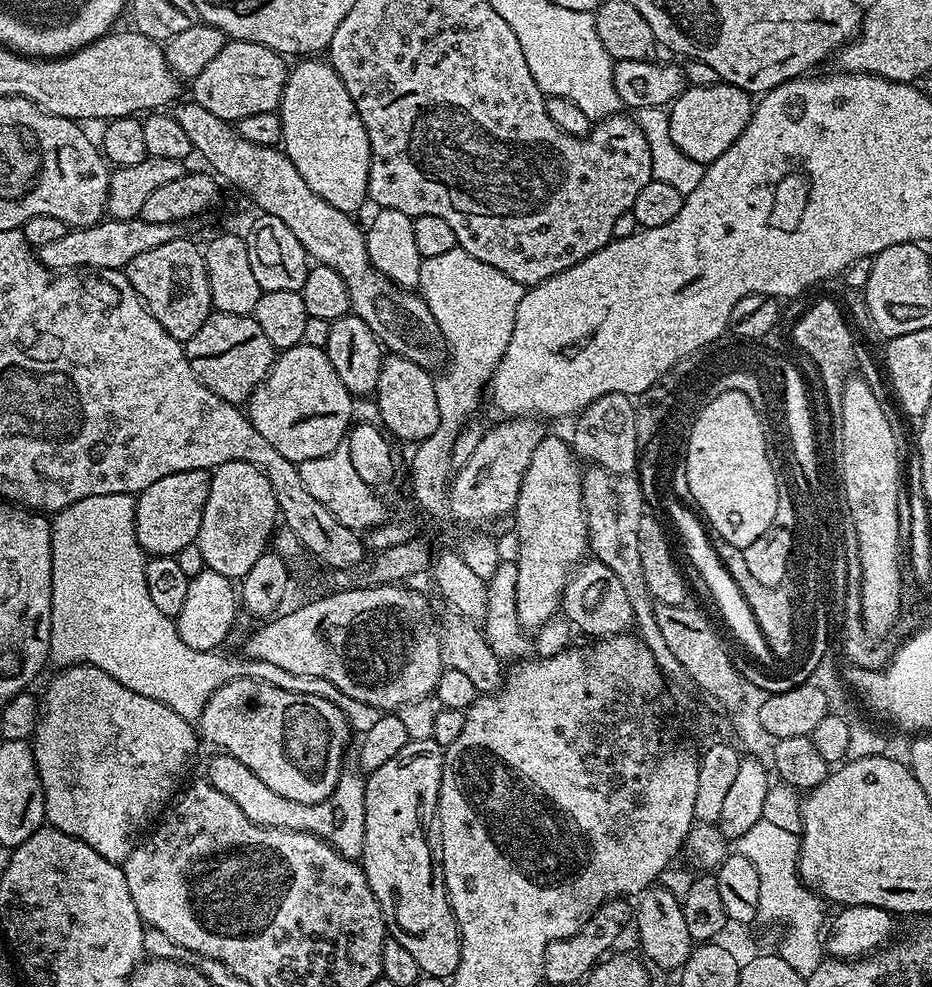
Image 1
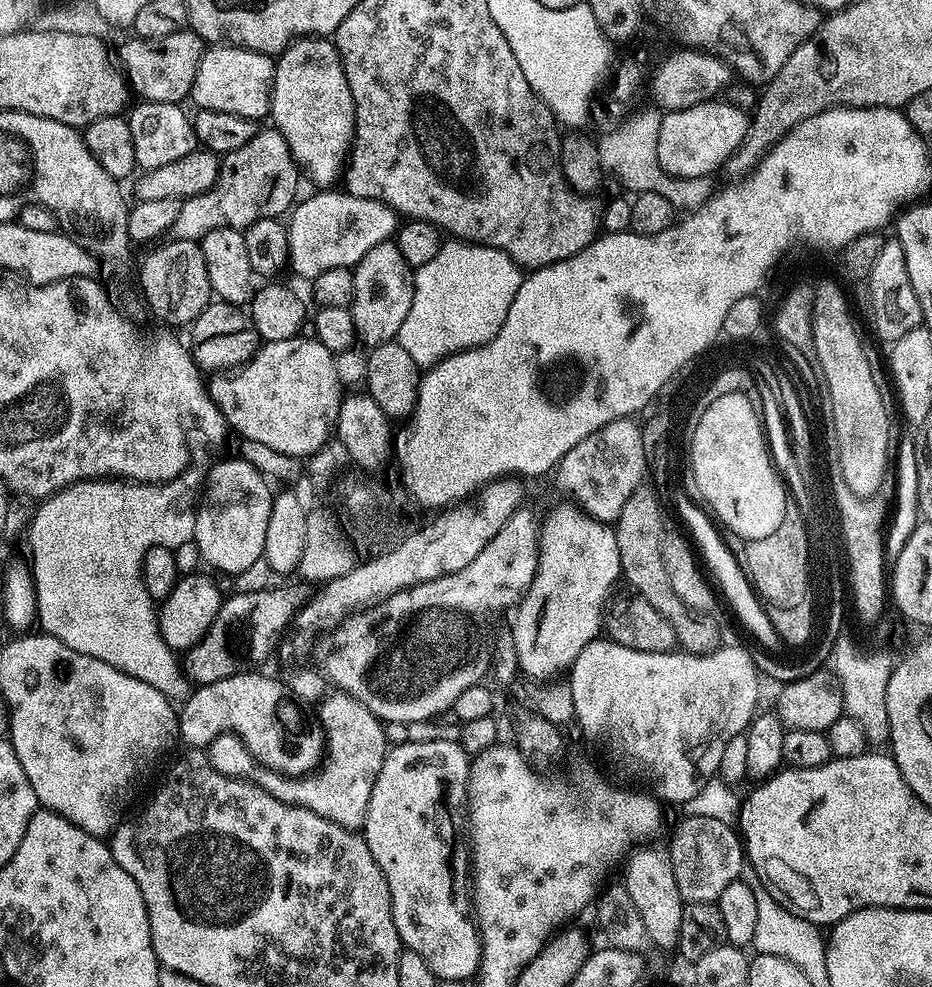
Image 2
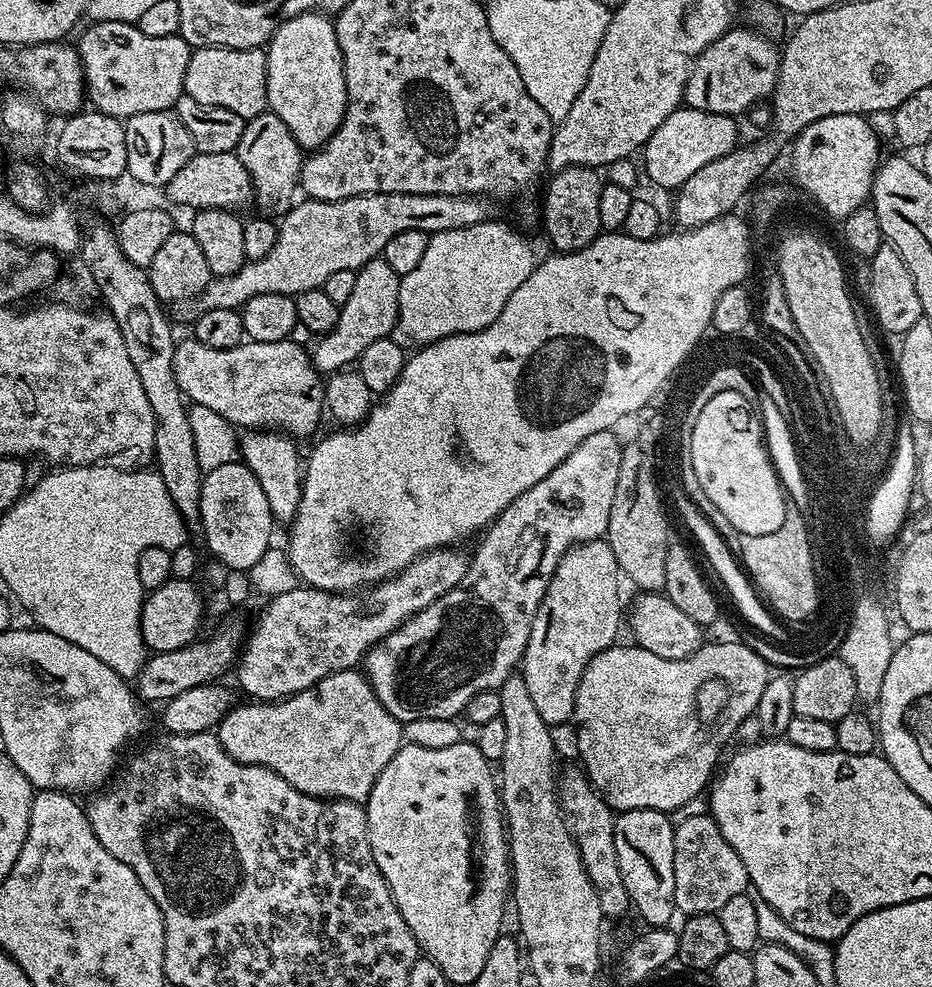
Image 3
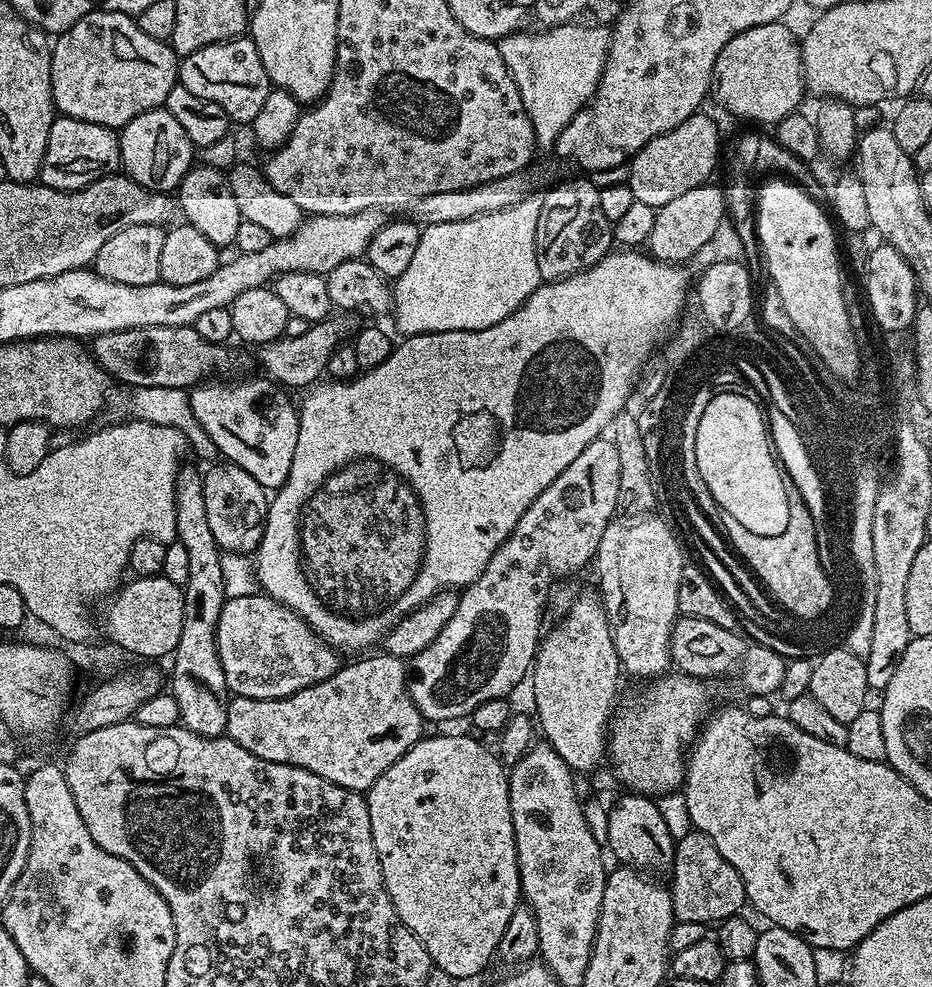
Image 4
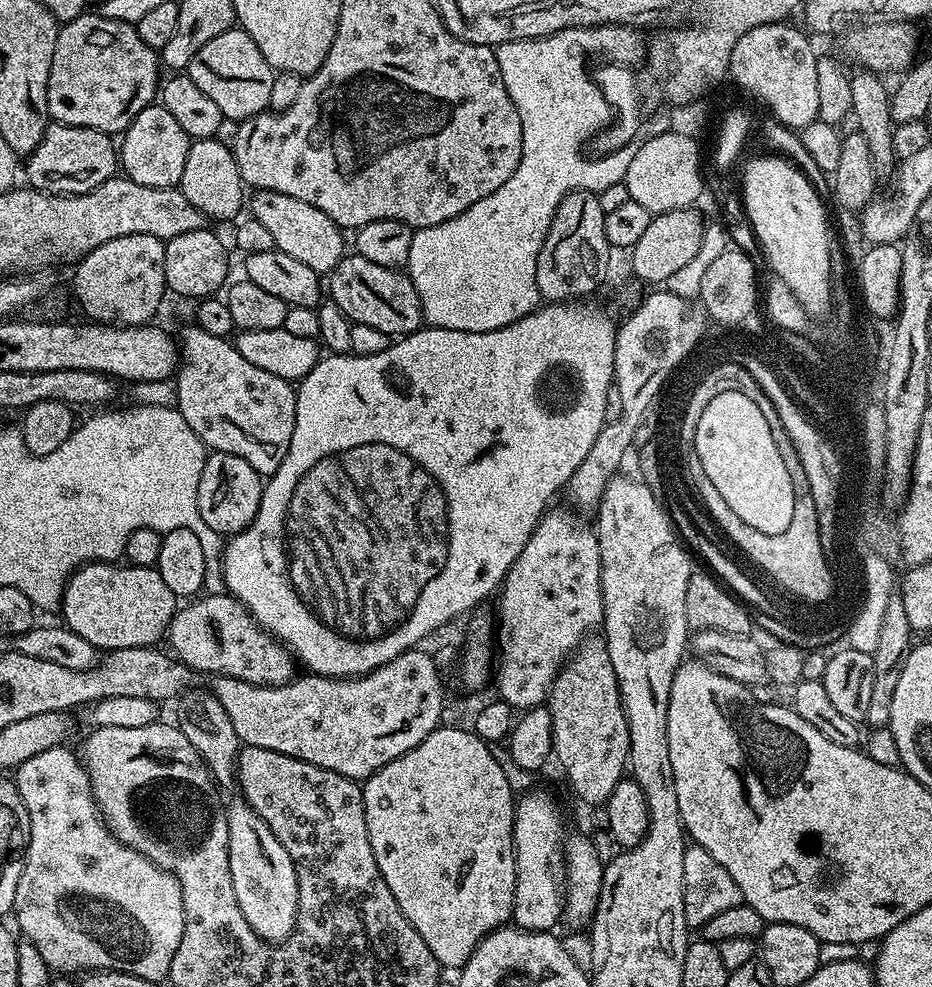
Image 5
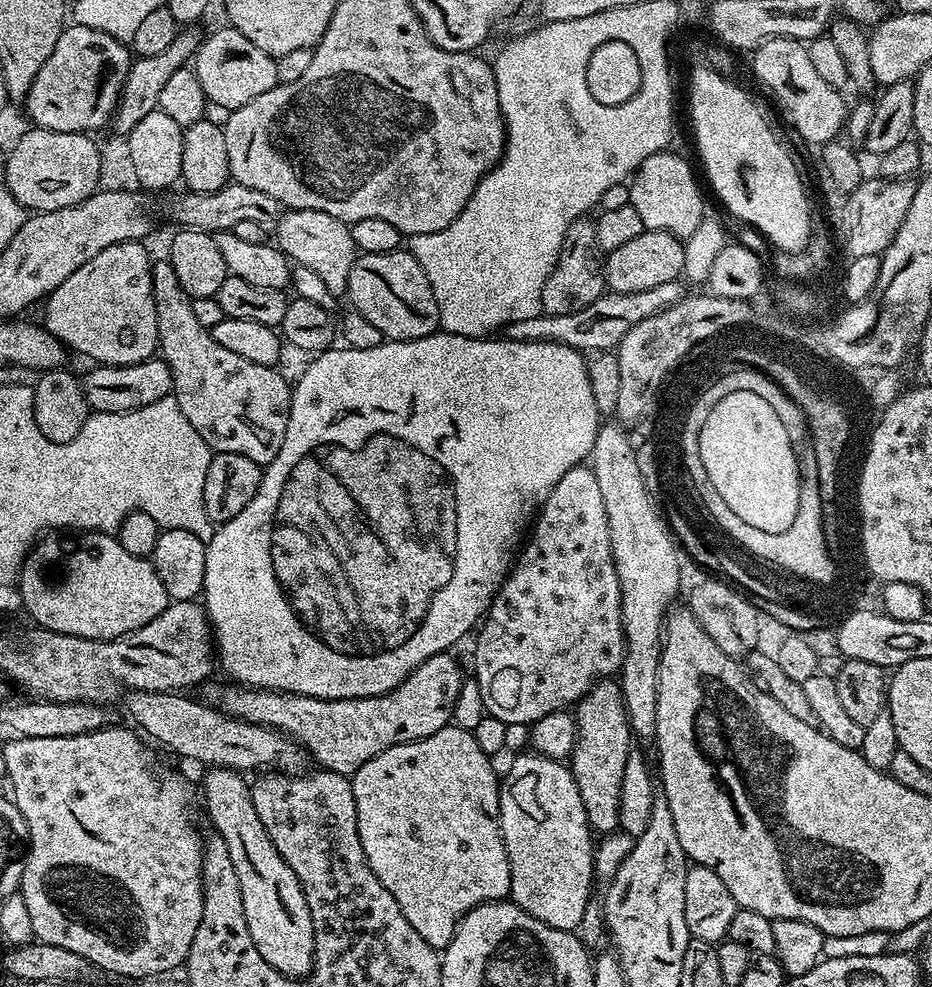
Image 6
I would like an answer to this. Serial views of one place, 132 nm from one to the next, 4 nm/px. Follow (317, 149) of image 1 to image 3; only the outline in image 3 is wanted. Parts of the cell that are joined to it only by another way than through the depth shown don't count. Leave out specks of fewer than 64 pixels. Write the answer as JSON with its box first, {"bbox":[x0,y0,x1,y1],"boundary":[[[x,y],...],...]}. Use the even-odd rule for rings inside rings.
{"bbox":[266,11,348,150],"boundary":[[[317,11],[303,12],[276,27],[276,32],[266,45],[268,53],[268,77],[266,78],[266,94],[268,108],[290,129],[290,134],[298,142],[302,150],[321,148],[338,130],[342,118],[346,114],[348,95],[346,94],[346,74],[342,62],[342,50],[338,46],[335,23],[327,15]]]}

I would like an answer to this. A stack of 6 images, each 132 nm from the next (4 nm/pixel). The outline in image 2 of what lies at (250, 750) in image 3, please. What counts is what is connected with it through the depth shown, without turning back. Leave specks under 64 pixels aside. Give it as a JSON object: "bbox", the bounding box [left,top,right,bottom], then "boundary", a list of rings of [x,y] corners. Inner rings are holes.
{"bbox":[208,694,390,829],"boundary":[[[347,694],[325,695],[319,701],[319,708],[318,723],[324,730],[326,751],[319,769],[307,776],[283,776],[280,772],[263,768],[232,732],[222,734],[208,744],[208,761],[214,770],[218,770],[218,774],[226,774],[235,780],[251,781],[266,794],[278,798],[278,802],[300,806],[343,828],[363,829],[370,806],[370,794],[390,747],[389,741],[384,741],[385,725],[370,709],[362,706],[362,702]]]}

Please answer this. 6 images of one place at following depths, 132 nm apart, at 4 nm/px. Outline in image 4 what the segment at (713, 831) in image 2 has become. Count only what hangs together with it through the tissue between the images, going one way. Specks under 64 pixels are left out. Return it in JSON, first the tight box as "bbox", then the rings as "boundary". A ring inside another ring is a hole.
{"bbox":[670,830,745,926],"boundary":[[[688,830],[684,837],[676,840],[676,857],[670,879],[672,915],[679,922],[716,926],[720,921],[737,915],[743,909],[740,907],[745,907],[744,883],[738,870],[718,854],[718,846],[714,846],[714,842],[701,832]]]}

